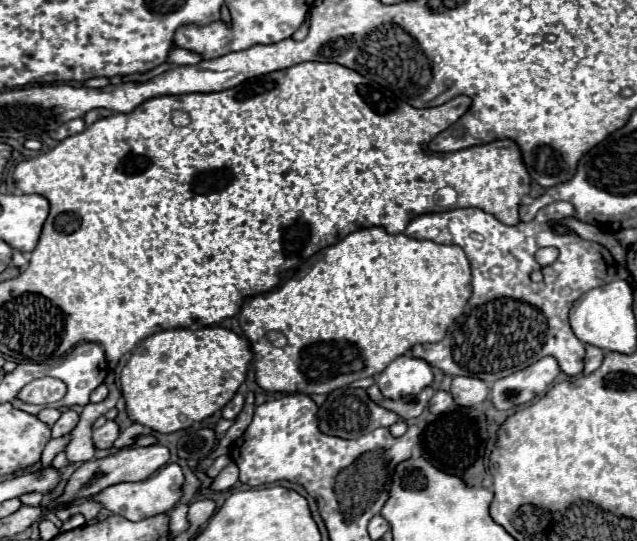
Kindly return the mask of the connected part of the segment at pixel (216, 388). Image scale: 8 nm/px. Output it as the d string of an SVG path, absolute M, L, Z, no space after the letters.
M176 328L162 330L142 340L128 364L122 368L120 384L126 398L126 412L132 422L156 432L170 434L186 430L222 410L246 380L254 352L238 334L220 328Z

